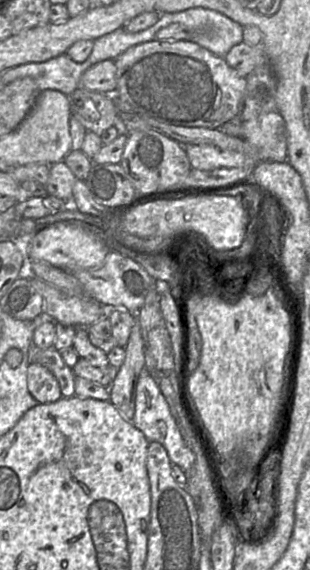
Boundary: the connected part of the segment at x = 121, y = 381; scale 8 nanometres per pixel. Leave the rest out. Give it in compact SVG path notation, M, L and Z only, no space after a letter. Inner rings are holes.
M137 316L125 352L124 363L112 382L110 402L126 420L132 421L135 414L135 388L140 372L145 368L144 344Z

